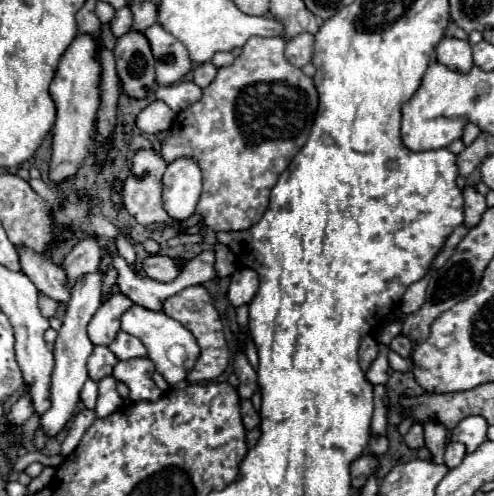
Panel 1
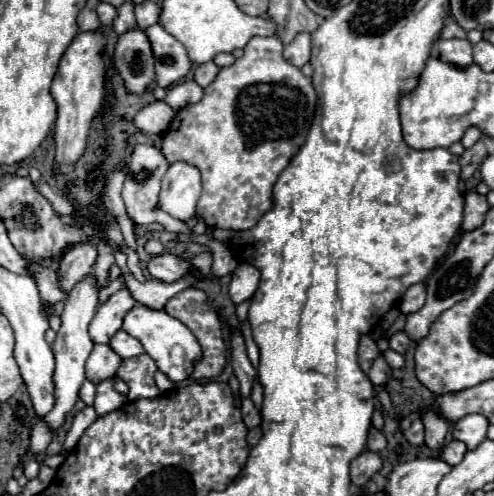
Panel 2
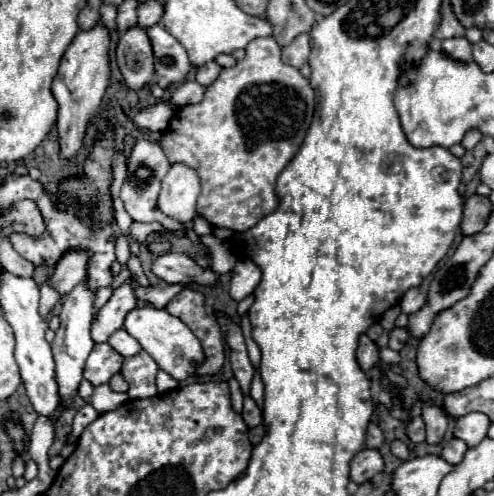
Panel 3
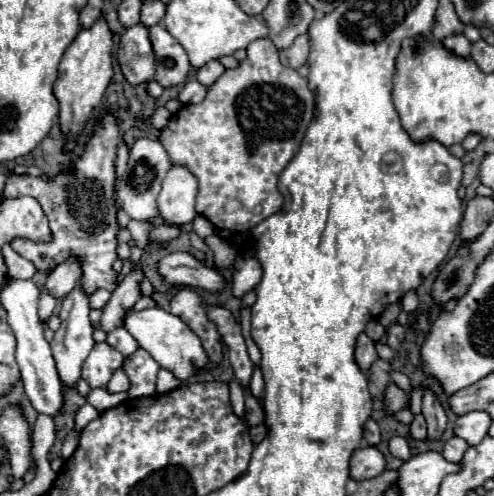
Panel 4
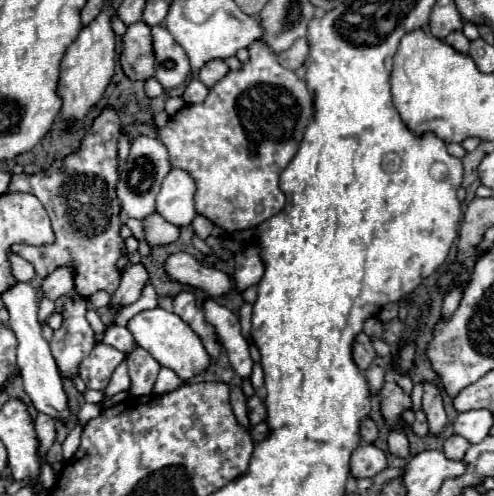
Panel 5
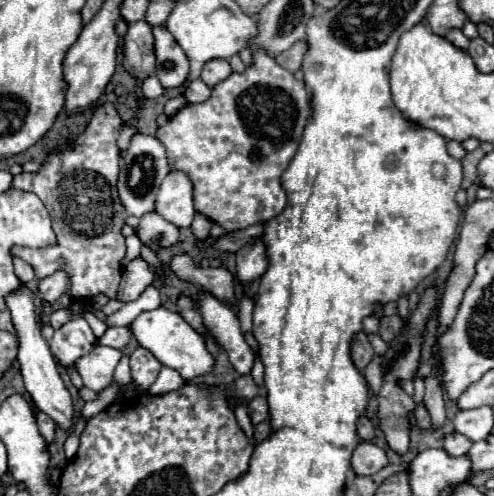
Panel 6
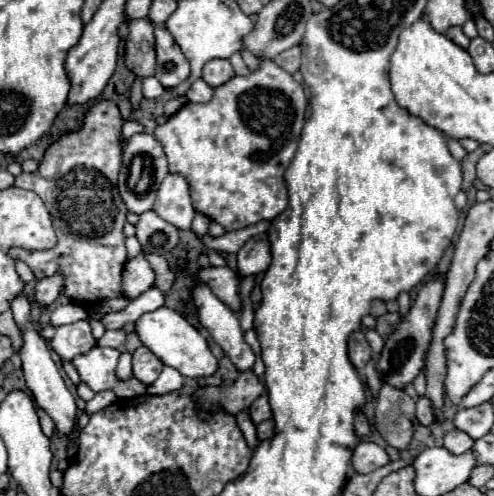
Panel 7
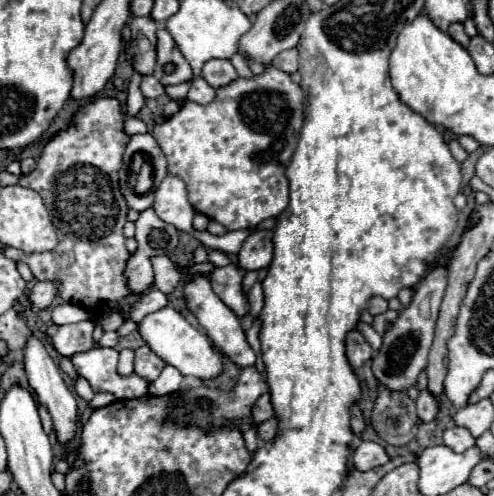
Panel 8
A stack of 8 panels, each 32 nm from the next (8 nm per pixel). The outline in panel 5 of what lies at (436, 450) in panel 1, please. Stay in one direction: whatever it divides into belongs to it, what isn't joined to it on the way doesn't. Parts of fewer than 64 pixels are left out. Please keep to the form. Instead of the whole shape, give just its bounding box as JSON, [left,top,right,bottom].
[422,384,446,436]

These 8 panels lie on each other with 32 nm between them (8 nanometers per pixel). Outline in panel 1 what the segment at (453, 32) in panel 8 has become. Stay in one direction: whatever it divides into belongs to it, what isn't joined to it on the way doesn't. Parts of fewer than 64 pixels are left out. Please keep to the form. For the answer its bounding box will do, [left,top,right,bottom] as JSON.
[436,38,474,74]

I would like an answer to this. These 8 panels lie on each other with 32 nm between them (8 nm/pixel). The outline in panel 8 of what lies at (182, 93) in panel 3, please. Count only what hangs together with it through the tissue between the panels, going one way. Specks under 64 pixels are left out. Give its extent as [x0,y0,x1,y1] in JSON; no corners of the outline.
[188,78,216,104]

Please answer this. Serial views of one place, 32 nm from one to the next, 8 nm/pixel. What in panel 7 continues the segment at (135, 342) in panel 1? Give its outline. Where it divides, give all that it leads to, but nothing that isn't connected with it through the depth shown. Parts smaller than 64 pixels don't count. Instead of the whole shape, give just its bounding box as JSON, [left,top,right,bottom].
[98,330,126,348]

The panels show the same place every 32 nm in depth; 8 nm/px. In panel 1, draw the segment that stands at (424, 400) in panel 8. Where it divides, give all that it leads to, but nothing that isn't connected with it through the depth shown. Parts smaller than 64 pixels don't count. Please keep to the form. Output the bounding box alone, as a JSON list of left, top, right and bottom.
[404,424,424,450]

